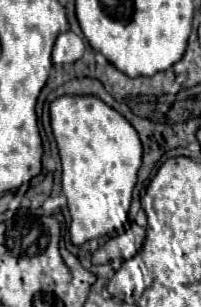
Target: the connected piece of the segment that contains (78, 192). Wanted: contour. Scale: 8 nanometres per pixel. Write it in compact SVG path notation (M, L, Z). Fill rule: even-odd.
M63 95L51 103L51 127L59 147L63 165L63 193L67 197L71 213L71 241L81 245L89 239L97 239L109 233L119 233L127 221L131 205L131 193L137 183L137 171L141 167L141 139L135 127L113 107L93 95Z

